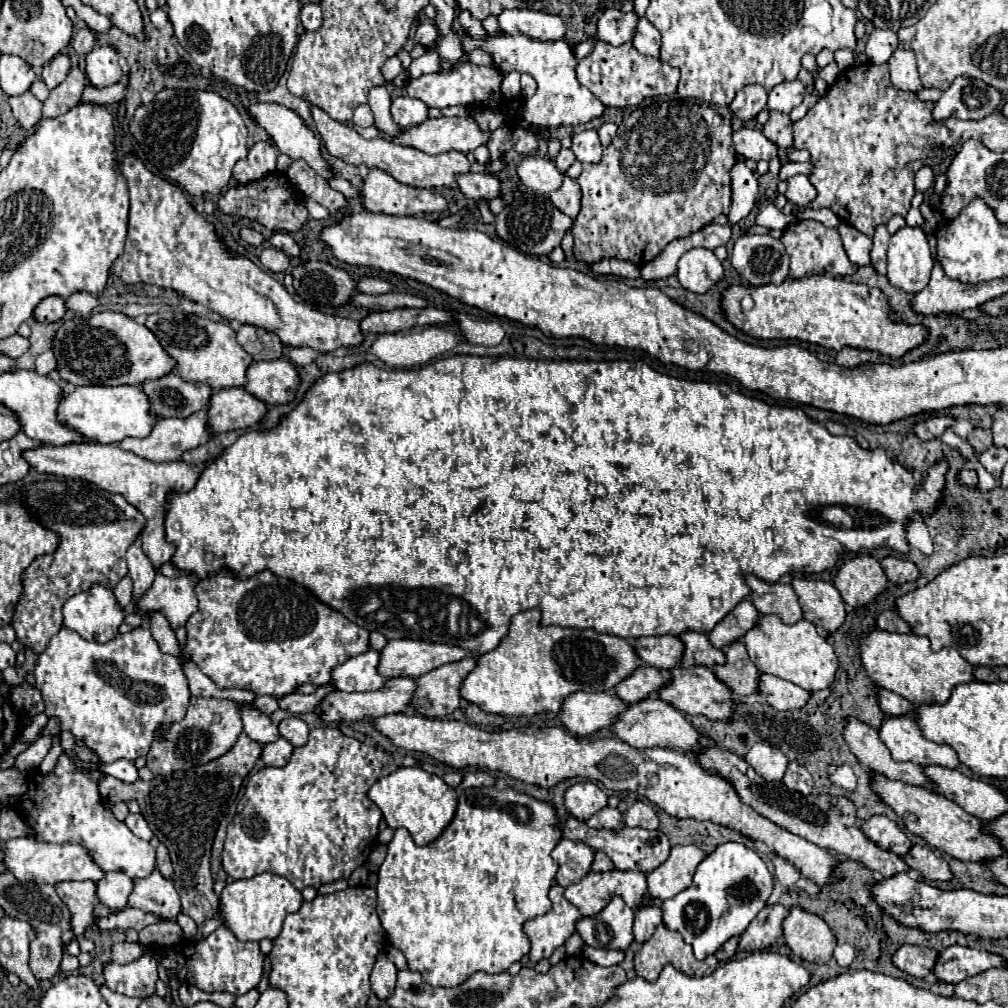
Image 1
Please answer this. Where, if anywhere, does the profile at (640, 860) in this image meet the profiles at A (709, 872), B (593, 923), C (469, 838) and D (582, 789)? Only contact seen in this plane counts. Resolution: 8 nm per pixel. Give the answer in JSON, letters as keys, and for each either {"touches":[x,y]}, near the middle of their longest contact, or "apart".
{"A":"apart","B":"apart","C":{"touches":[562,828]},"D":{"touches":[577,818]}}

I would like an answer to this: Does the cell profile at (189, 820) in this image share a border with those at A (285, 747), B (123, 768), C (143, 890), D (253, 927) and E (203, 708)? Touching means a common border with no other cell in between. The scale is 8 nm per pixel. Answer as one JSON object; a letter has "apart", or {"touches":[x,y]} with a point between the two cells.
{"A":{"touches":[261,753]},"B":{"touches":[120,779]},"C":{"touches":[177,893]},"D":{"touches":[220,904]},"E":{"touches":[201,764]}}

